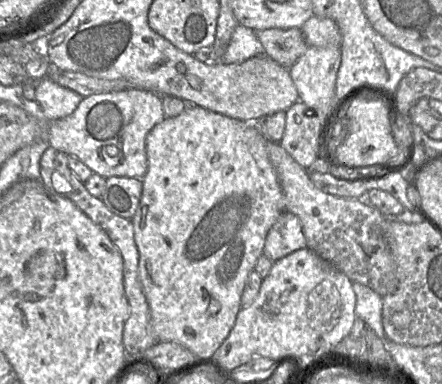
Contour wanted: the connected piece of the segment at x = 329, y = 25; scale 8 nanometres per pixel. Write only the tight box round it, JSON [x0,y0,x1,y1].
[300,16,342,50]

